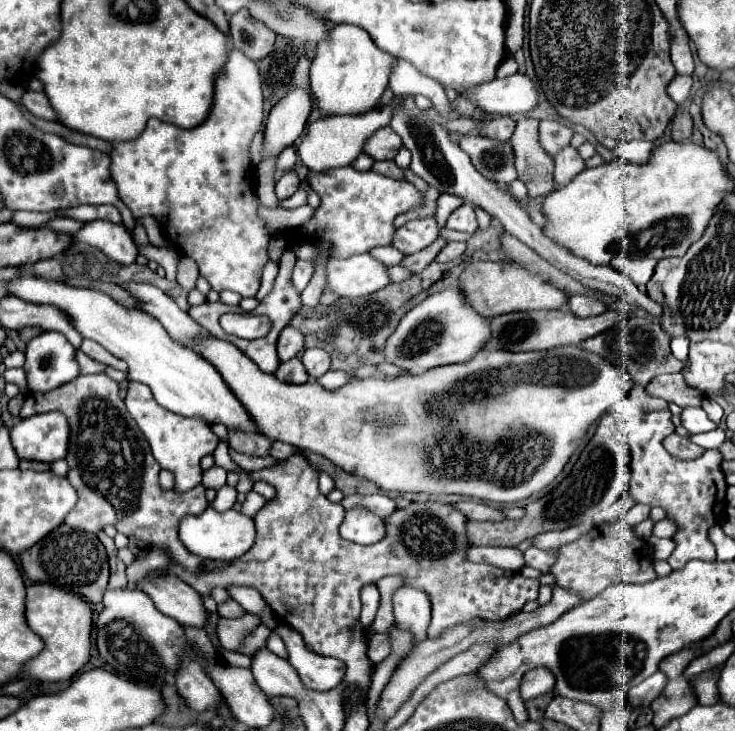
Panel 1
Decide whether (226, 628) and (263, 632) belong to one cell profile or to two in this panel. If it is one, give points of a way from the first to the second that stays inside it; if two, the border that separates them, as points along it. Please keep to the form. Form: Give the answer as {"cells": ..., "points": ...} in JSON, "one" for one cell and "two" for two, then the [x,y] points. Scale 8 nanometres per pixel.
{"cells":"two","points":[[238,652],[238,650],[241,648],[245,635],[249,634],[250,630],[253,630],[255,627],[257,627],[258,624],[261,623]]}

